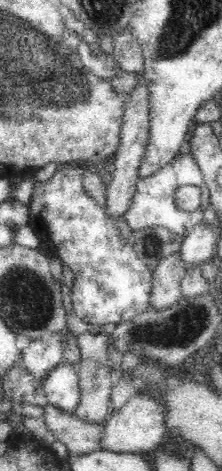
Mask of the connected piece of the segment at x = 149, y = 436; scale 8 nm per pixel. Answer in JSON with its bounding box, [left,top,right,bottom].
[100,392,166,453]

